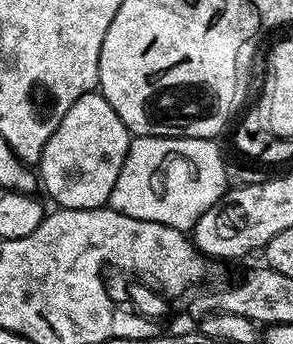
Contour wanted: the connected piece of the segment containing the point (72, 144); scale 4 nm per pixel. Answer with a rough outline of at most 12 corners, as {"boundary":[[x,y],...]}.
{"boundary":[[97,90],[36,164],[58,207],[107,206],[131,138]]}

